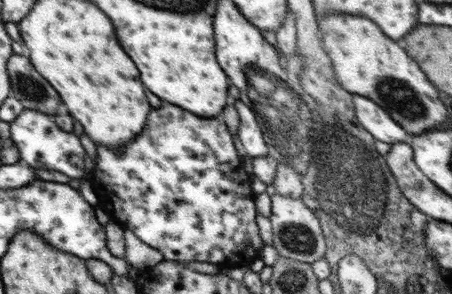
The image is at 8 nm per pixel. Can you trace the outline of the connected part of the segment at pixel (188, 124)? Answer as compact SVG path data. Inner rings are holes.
M164 103L158 109L152 109L148 115L148 123L146 129L130 141L130 145L124 145L118 149L108 149L106 146L96 145L96 160L92 165L92 172L89 172L87 179L92 184L94 193L98 195L98 207L100 207L111 219L111 222L128 229L140 239L146 242L146 245L158 249L166 261L186 262L186 261L202 261L202 263L214 263L219 266L249 266L254 259L261 257L264 242L258 233L258 225L256 222L257 210L255 205L256 195L252 192L252 177L245 171L243 159L236 152L234 141L227 125L218 118L196 117L194 113L184 111L182 107Z

